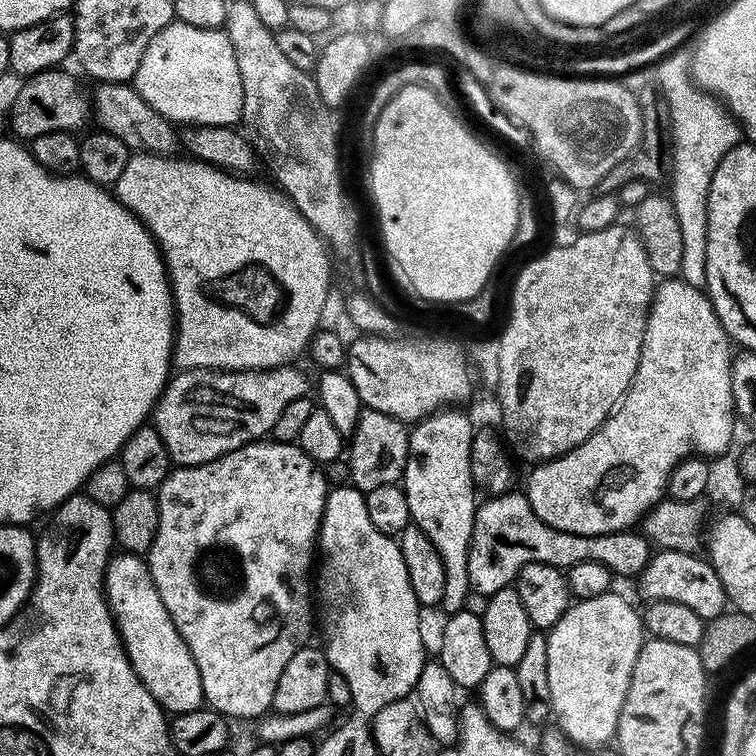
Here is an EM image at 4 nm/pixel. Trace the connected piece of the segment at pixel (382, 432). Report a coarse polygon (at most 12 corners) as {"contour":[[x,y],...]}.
{"contour":[[364,408],[346,448],[362,493],[400,484],[409,425]]}

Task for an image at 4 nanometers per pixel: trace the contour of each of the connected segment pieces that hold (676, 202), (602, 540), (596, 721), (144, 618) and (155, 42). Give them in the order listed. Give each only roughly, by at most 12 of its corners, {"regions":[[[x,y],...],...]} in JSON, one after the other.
{"regions":[[[677,50],[655,65],[670,125],[679,279],[706,289],[708,195],[742,125]],[[511,490],[476,509],[470,582],[509,587],[518,570],[598,562],[636,578],[654,555],[636,530],[579,536]],[[609,590],[547,637],[548,704],[582,748],[616,739],[646,639]],[[147,559],[104,594],[128,661],[165,713],[205,707],[202,674]],[[167,24],[134,86],[180,126],[236,126],[224,30]]]}

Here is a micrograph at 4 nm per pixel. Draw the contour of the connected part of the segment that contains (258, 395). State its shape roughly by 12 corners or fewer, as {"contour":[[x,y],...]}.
{"contour":[[296,366],[185,368],[150,420],[189,468],[267,437]]}

